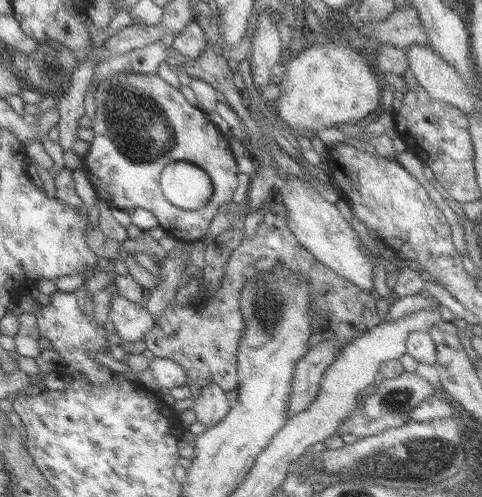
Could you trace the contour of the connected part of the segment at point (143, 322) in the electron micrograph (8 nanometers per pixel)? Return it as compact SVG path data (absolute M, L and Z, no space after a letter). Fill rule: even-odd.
M116 295L109 300L107 320L113 325L119 340L129 343L142 340L142 336L155 323L139 304Z

